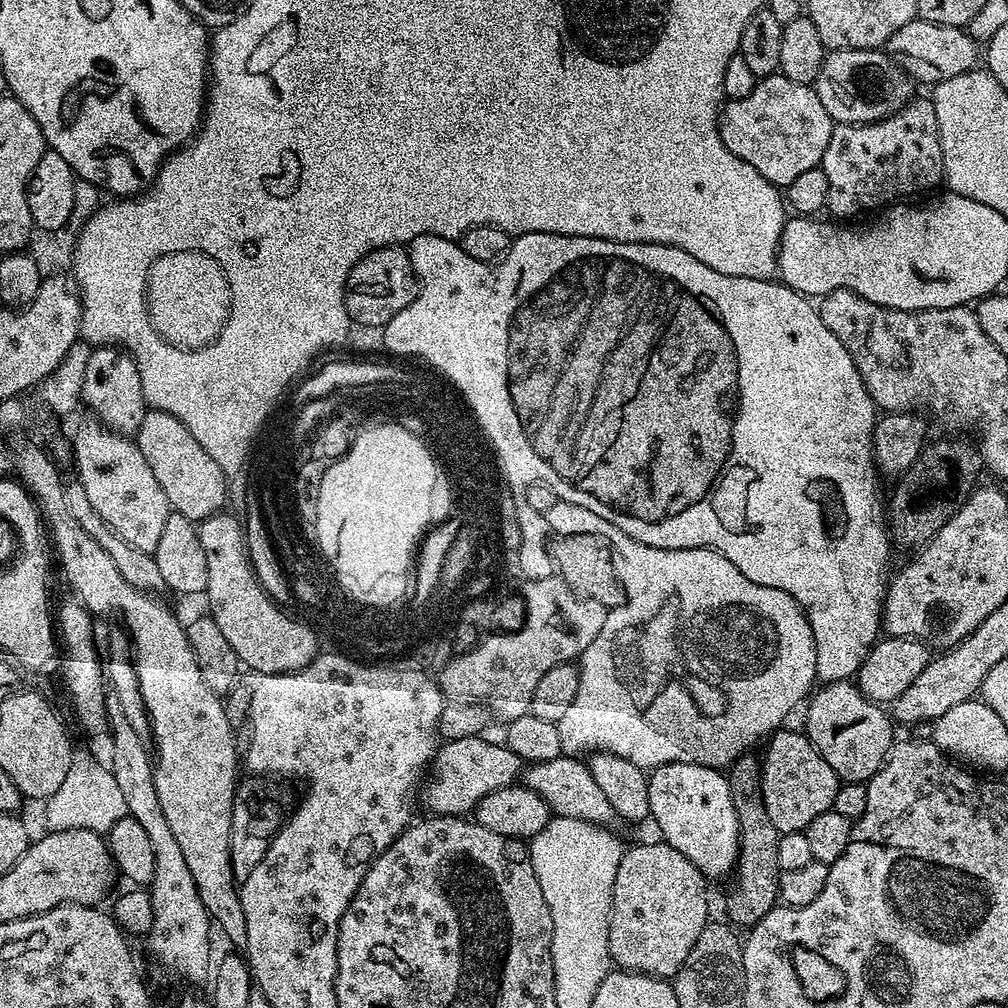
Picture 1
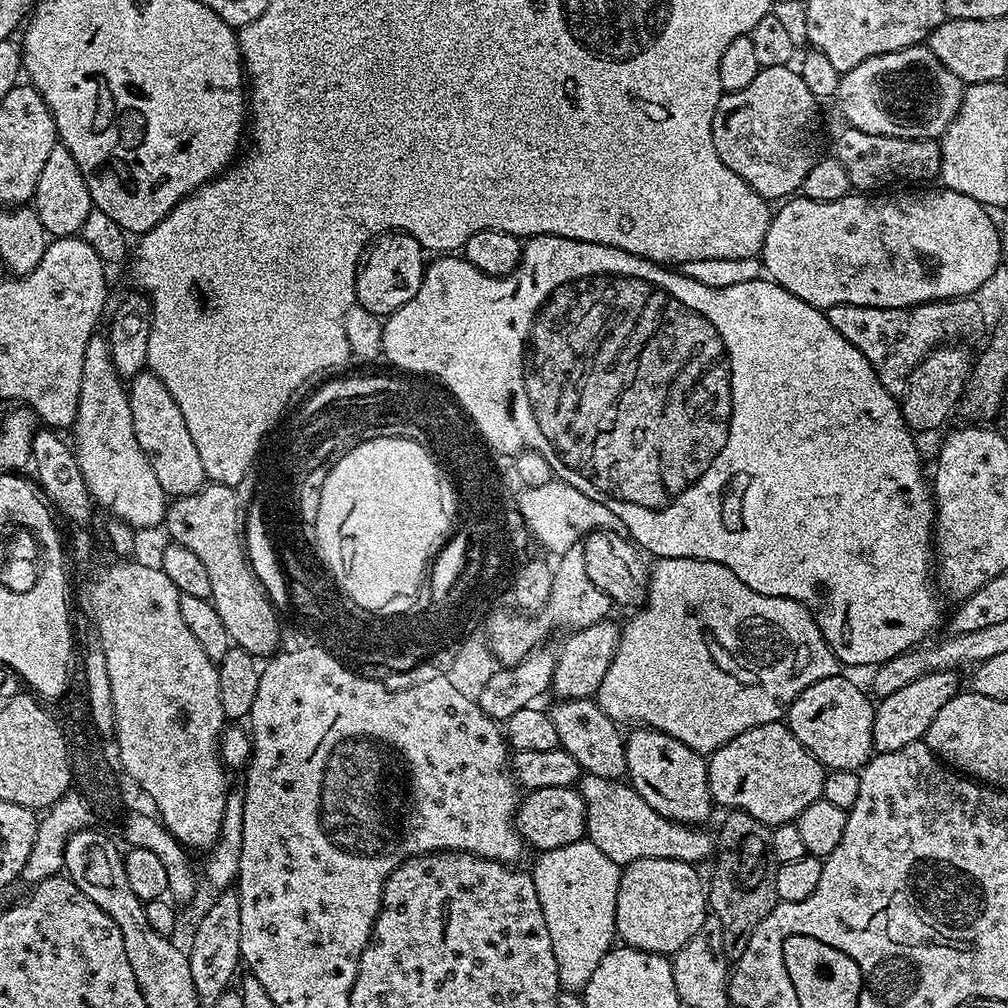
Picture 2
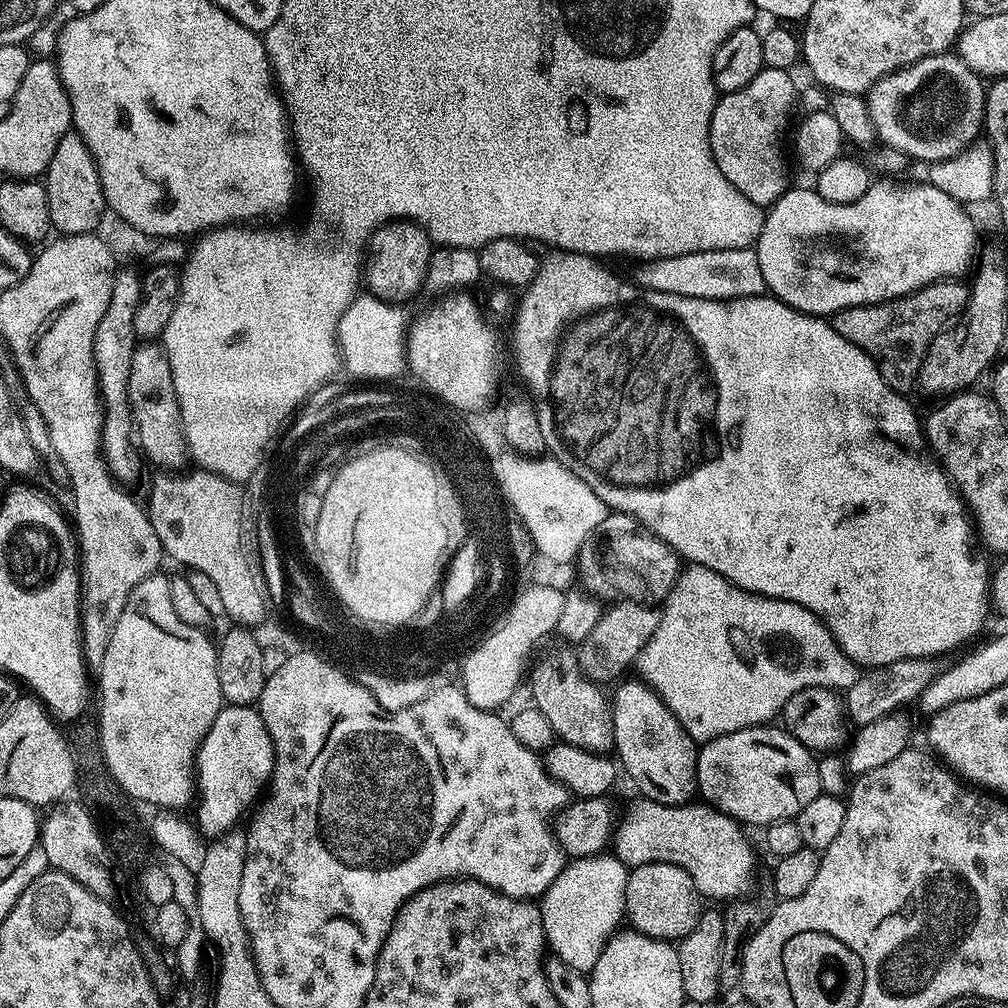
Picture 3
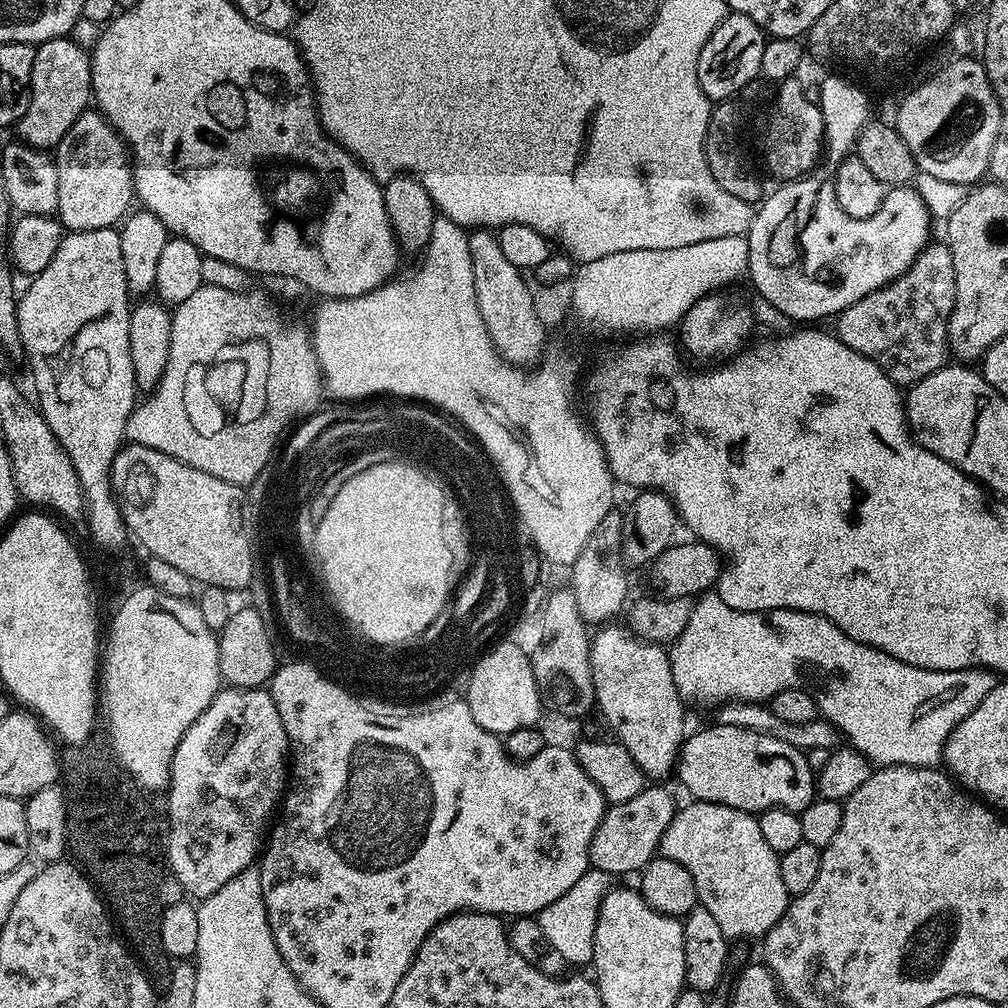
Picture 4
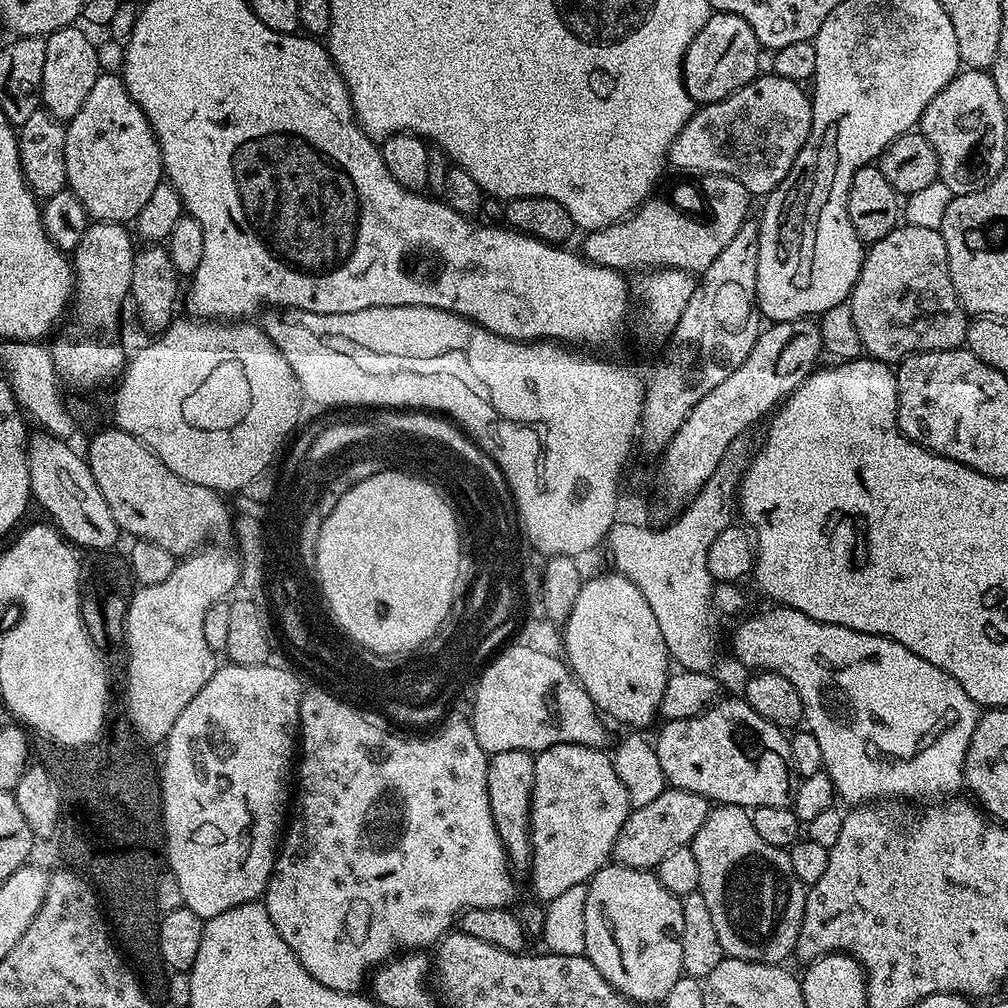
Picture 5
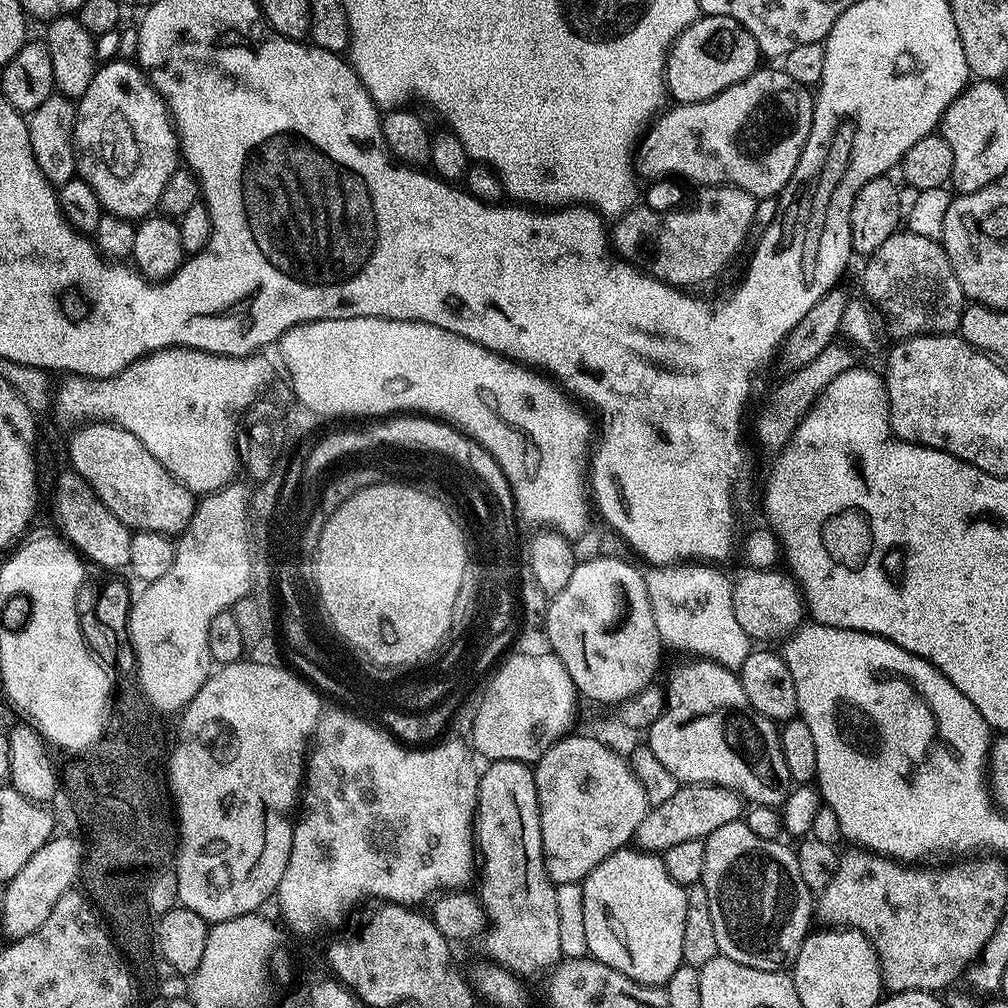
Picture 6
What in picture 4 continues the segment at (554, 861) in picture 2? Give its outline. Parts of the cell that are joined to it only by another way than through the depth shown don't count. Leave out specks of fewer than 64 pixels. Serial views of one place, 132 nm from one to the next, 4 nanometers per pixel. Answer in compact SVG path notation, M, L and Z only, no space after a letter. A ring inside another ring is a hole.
M589 867L588 872L582 874L582 878L578 878L578 882L574 882L574 886L570 886L570 890L566 890L566 894L562 894L562 898L550 902L550 906L546 906L538 913L538 919L546 938L550 938L550 943L561 952L562 958L568 960L569 965L587 965L591 961L594 954L594 926L598 922L598 910L602 906L602 898L608 892L609 887L610 877L608 873Z

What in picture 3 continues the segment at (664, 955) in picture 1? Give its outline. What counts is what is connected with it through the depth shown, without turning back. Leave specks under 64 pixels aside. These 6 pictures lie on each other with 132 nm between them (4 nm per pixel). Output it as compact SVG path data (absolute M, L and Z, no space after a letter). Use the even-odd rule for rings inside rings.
M647 864L631 869L626 882L626 920L635 931L655 940L679 942L694 926L702 911L702 897L694 886L694 878L678 866Z

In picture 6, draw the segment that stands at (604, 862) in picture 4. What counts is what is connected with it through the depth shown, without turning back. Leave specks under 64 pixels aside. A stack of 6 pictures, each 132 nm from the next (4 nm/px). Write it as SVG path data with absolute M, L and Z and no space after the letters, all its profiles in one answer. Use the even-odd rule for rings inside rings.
M685 784L674 794L674 798L662 802L657 808L649 807L642 826L638 826L635 843L645 852L663 854L677 842L703 840L714 834L726 822L741 819L746 812L746 801L732 788L723 788L717 784Z

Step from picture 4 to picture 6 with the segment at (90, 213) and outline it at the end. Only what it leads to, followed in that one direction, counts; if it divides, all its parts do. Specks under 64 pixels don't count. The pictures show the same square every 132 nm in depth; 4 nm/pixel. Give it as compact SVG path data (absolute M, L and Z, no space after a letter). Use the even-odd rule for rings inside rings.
M128 58L110 60L97 67L94 78L90 78L90 86L86 86L86 94L78 97L74 139L76 141L76 170L79 179L85 180L94 190L94 194L98 194L98 202L103 206L105 213L121 216L133 222L139 222L159 209L162 190L166 190L166 182L170 182L170 174L174 174L174 170L181 167L182 164L180 138L176 135L176 125L172 119L172 113L168 110L168 103L160 97L160 92L146 75L145 69L141 68L139 63Z

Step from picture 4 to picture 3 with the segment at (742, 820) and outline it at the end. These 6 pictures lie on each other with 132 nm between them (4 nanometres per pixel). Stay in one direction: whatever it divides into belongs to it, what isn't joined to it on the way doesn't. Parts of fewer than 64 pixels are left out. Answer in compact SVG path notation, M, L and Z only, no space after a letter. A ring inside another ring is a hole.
M641 799L614 834L614 855L629 869L647 864L678 866L694 878L701 897L736 902L752 888L756 852L739 820L707 803L655 804Z

